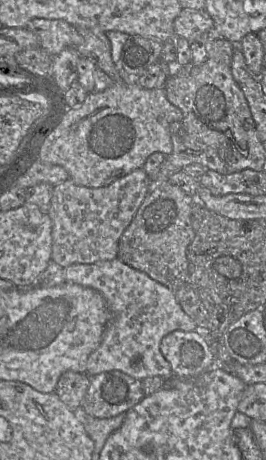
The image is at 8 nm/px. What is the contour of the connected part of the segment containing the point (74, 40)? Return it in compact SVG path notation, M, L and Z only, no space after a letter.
M34 18L26 29L35 33L40 47L55 56L67 47L77 47L83 43L83 37L71 24L61 19Z

